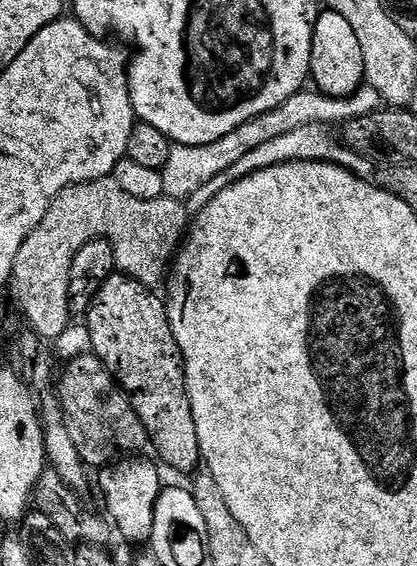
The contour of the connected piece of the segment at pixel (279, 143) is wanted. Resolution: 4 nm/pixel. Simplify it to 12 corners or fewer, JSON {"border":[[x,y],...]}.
{"border":[[322,125],[261,144],[186,198],[200,214],[225,188],[277,164],[350,163]]}

